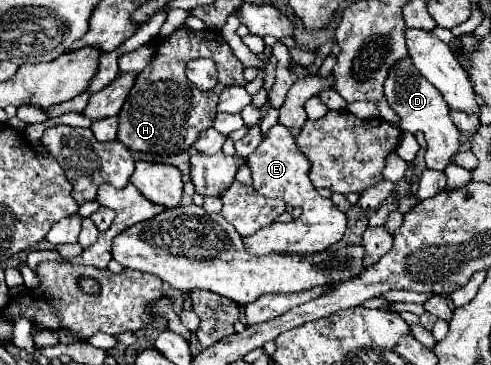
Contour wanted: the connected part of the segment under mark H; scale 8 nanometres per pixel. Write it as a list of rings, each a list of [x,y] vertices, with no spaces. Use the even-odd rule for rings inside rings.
[[[179,27],[167,39],[155,41],[153,61],[137,75],[137,81],[119,113],[117,141],[131,151],[151,155],[177,155],[193,147],[199,133],[213,125],[217,113],[217,101],[227,85],[245,85],[243,65],[233,55],[219,31],[189,33]],[[197,57],[209,57],[219,71],[217,87],[211,91],[195,89],[185,77],[185,63]]]

